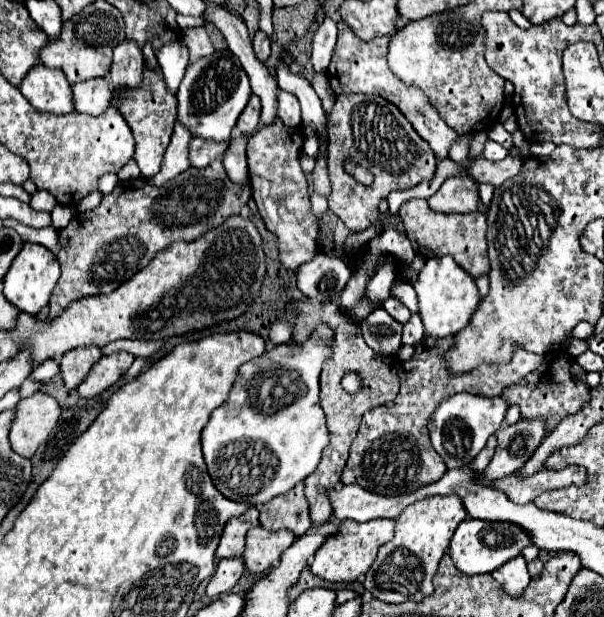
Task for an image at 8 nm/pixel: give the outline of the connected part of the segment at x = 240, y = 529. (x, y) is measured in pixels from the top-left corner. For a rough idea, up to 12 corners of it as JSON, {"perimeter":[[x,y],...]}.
{"perimeter":[[252,505],[228,519],[216,557],[242,557],[246,531],[260,525]]}

